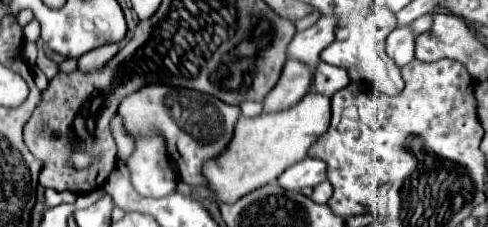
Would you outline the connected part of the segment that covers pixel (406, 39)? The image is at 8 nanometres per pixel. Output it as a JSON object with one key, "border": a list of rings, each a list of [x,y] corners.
{"border":[[[408,26],[396,28],[386,40],[386,54],[396,62],[398,68],[414,60],[414,34]]]}

